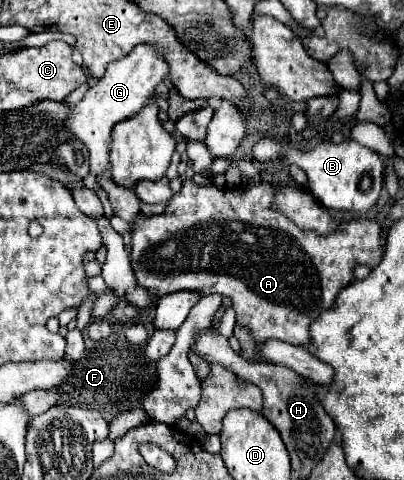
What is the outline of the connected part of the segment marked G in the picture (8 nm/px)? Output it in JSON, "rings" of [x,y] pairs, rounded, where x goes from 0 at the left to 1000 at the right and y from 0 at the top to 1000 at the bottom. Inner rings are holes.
{"rings":[[[342,92],[312,121],[277,129],[262,142],[262,154],[238,171],[238,179],[228,179],[213,192],[208,208],[198,208],[178,225],[163,250],[163,267],[183,292],[203,292],[208,304],[218,308],[228,363],[252,363],[267,350],[267,308],[272,308],[277,263],[297,250],[332,242],[351,221],[361,221],[386,179],[411,167],[416,150],[421,150],[421,138],[411,138],[411,121],[401,121],[401,108],[391,100],[366,92]]]}

